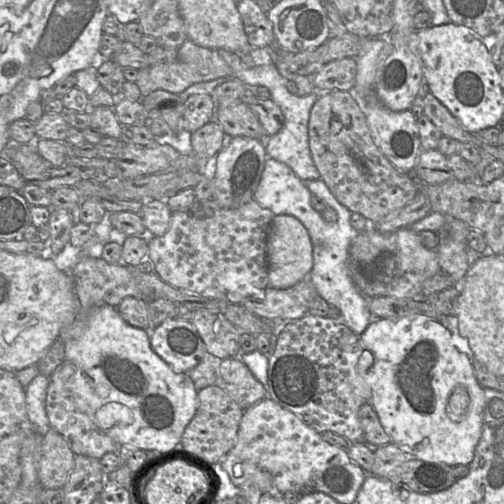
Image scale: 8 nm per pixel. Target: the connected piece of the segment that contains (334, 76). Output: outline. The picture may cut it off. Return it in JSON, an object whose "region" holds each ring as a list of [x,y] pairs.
{"region":[[[355,58],[333,60],[311,77],[315,91],[349,91],[355,85],[357,65]]]}

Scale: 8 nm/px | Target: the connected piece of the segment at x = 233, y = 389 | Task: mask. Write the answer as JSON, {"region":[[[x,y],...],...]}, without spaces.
{"region":[[[238,358],[221,360],[216,384],[244,410],[267,397],[265,388]]]}

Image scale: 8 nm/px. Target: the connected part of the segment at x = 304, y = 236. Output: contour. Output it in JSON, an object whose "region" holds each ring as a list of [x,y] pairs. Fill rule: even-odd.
{"region":[[[275,215],[267,236],[269,287],[287,289],[308,278],[313,267],[312,242],[303,224],[292,215]]]}

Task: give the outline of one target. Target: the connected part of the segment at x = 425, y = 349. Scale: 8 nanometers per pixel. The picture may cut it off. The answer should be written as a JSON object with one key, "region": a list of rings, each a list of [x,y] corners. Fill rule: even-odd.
{"region":[[[409,315],[399,319],[381,318],[380,320],[370,322],[365,331],[360,335],[360,340],[364,349],[369,350],[374,357],[374,364],[369,368],[365,375],[361,372],[361,376],[371,389],[370,403],[376,411],[382,427],[391,438],[391,442],[423,461],[445,463],[449,466],[456,466],[459,464],[469,465],[474,458],[475,448],[482,433],[485,395],[484,388],[480,385],[474,374],[471,360],[465,353],[460,352],[455,347],[452,342],[450,331],[439,321],[425,315]],[[458,386],[464,386],[466,388],[470,398],[470,404],[466,414],[462,416],[462,419],[460,421],[453,421],[448,417],[448,401],[452,392]]]}

